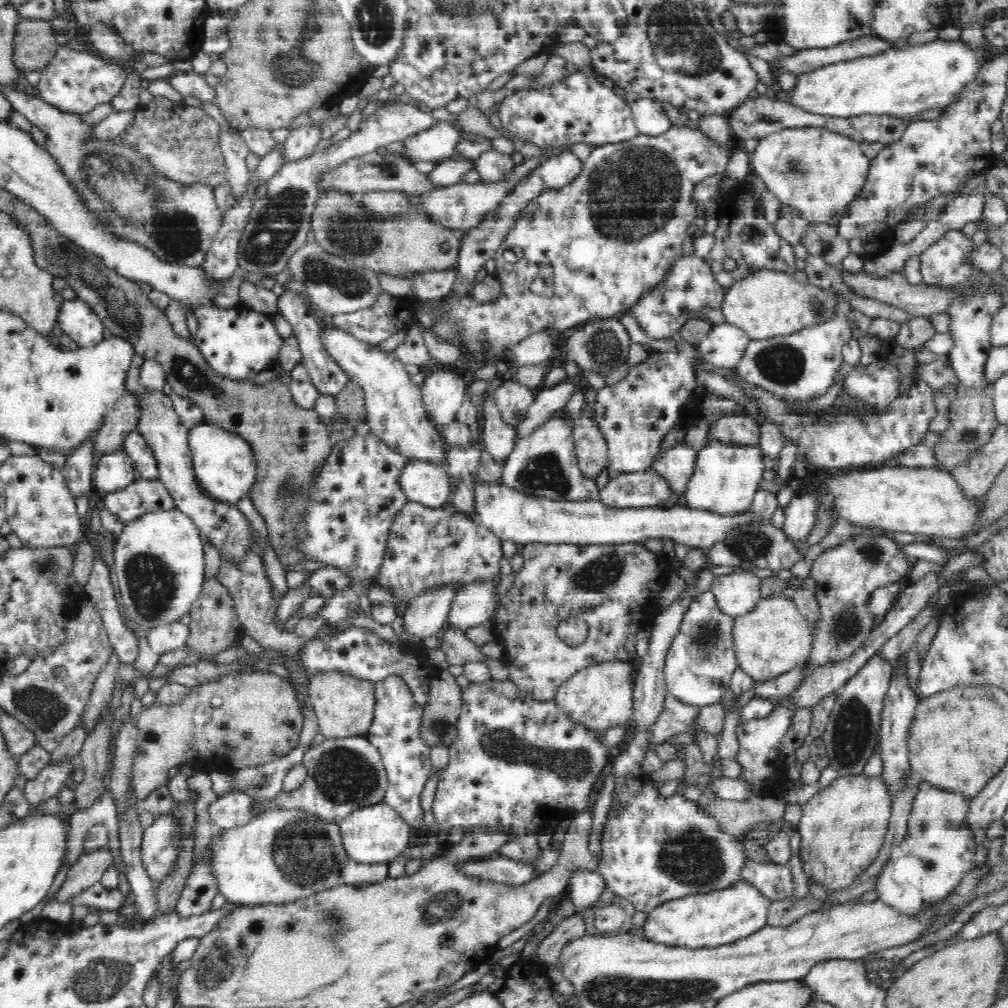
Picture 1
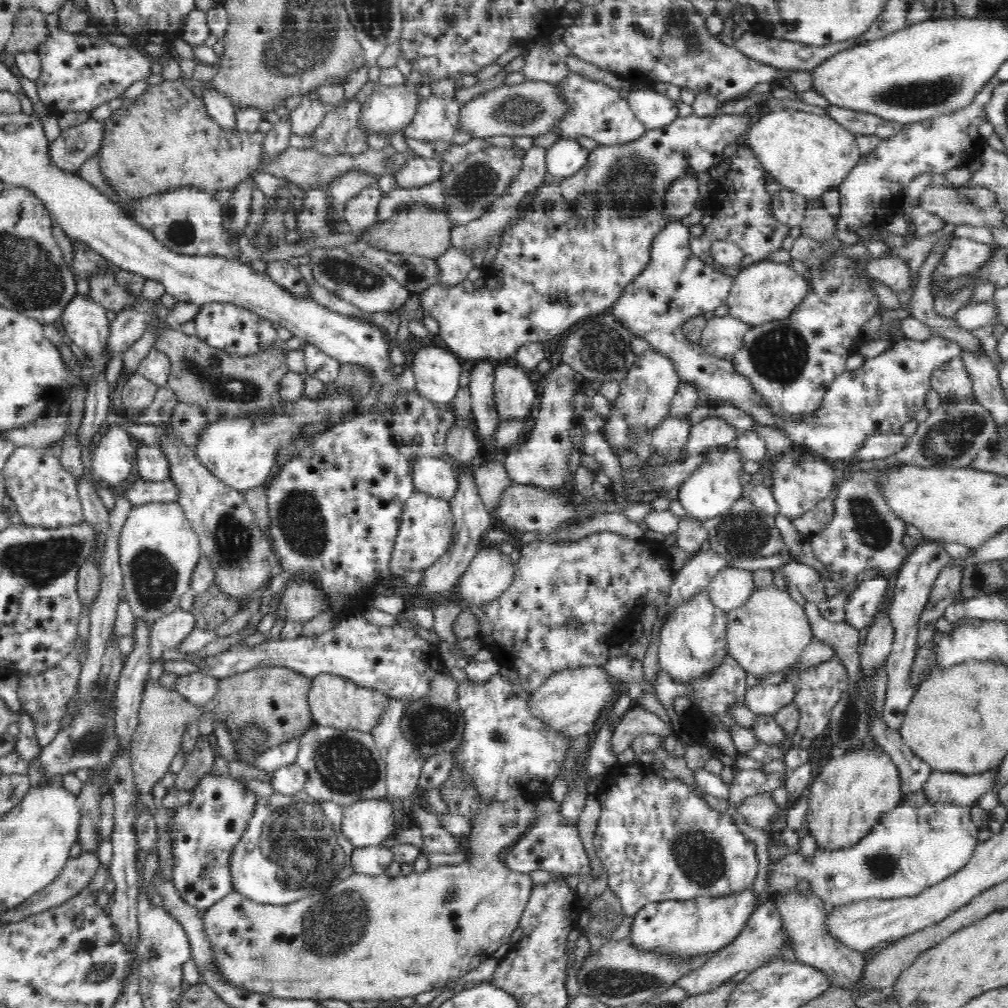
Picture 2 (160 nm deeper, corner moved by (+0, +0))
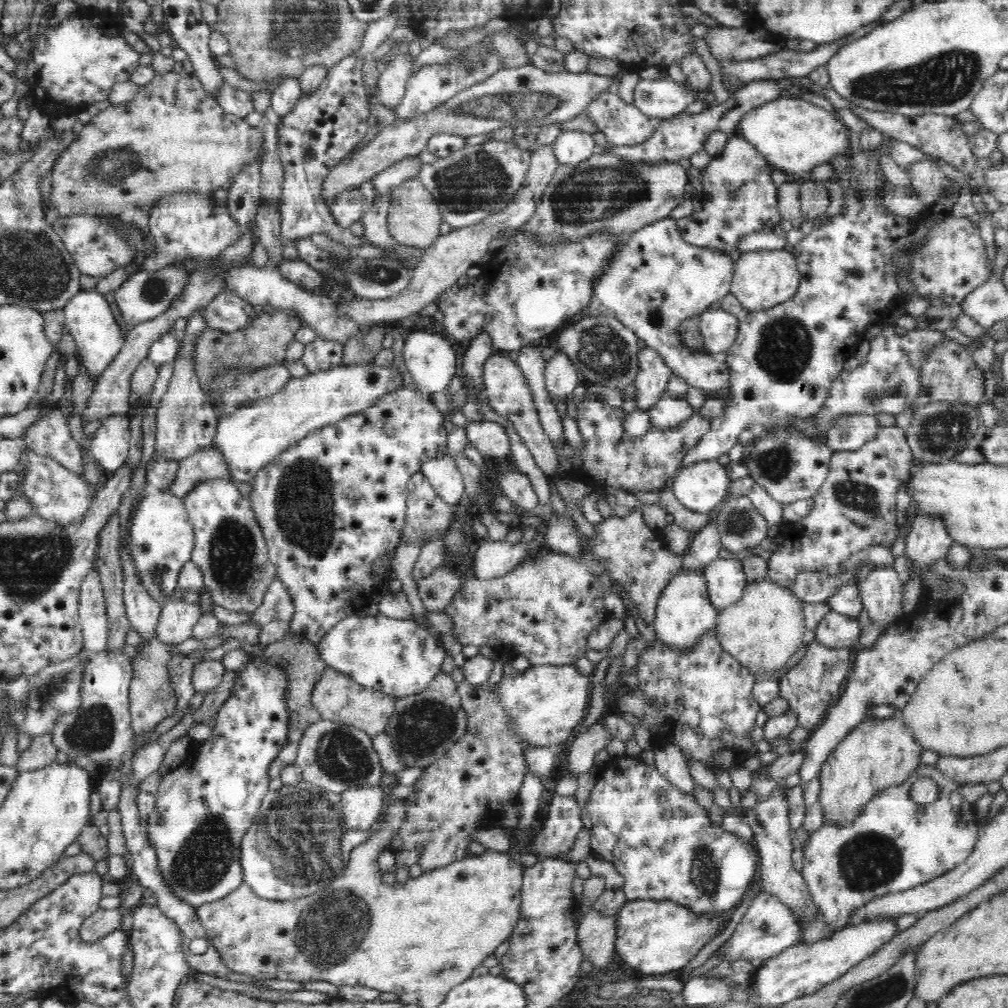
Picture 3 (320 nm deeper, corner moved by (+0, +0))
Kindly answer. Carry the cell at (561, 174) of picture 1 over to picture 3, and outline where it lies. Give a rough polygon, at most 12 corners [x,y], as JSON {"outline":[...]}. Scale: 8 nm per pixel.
{"outline":[[562,131],[551,147],[558,166],[597,153],[590,133]]}

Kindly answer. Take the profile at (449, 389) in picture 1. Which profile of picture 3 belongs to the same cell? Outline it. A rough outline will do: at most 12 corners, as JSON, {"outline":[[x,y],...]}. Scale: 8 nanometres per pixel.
{"outline":[[414,331],[398,355],[419,391],[448,391],[458,352],[442,335]]}

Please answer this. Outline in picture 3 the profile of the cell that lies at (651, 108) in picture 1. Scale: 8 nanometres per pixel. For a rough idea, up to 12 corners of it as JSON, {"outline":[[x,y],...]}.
{"outline":[[640,79],[633,103],[655,123],[699,99],[669,79]]}

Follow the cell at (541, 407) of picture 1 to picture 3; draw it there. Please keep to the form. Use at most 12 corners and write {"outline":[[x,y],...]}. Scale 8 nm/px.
{"outline":[[498,422],[467,425],[484,456],[510,455],[508,430]]}

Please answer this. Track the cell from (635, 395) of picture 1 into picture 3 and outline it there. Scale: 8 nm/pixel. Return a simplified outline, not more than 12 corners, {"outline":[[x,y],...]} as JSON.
{"outline":[[641,349],[631,384],[638,412],[667,396],[674,374],[656,350]]}

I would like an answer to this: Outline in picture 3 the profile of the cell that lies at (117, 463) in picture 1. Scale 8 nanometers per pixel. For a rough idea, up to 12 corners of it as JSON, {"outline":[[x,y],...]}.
{"outline":[[106,417],[87,442],[106,476],[129,457],[127,417]]}

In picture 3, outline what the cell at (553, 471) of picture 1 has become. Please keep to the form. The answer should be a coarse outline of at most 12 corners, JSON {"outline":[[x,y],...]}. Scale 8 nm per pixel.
{"outline":[[561,352],[545,362],[545,386],[562,409],[578,388],[578,372]]}

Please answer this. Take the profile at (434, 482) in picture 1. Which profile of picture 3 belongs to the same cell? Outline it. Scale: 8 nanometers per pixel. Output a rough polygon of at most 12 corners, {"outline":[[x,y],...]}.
{"outline":[[452,457],[427,460],[420,474],[448,504],[465,498]]}

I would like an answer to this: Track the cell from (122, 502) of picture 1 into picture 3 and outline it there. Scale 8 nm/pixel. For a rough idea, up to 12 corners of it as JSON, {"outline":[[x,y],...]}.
{"outline":[[216,449],[179,461],[174,481],[162,492],[183,499],[212,478],[229,479]]}

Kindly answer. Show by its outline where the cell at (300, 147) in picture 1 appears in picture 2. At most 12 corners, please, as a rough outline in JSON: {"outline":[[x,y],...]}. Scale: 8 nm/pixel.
{"outline":[[310,93],[288,113],[290,132],[313,137],[330,108]]}

